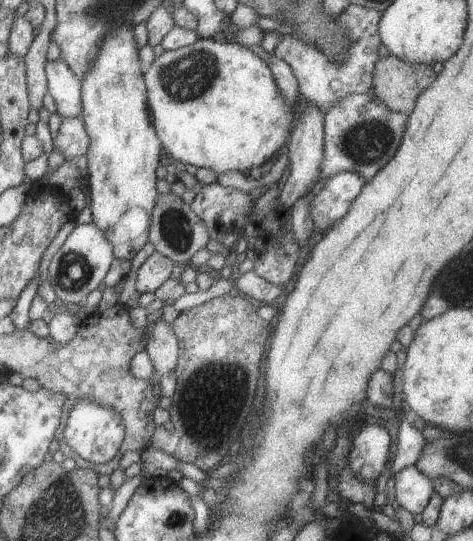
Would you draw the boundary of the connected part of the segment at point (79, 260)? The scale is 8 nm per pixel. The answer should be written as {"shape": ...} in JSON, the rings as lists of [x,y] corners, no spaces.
{"shape":[[[94,223],[76,224],[60,248],[54,252],[47,268],[47,281],[56,298],[65,304],[76,303],[80,306],[86,296],[100,286],[112,258],[111,244]]]}

